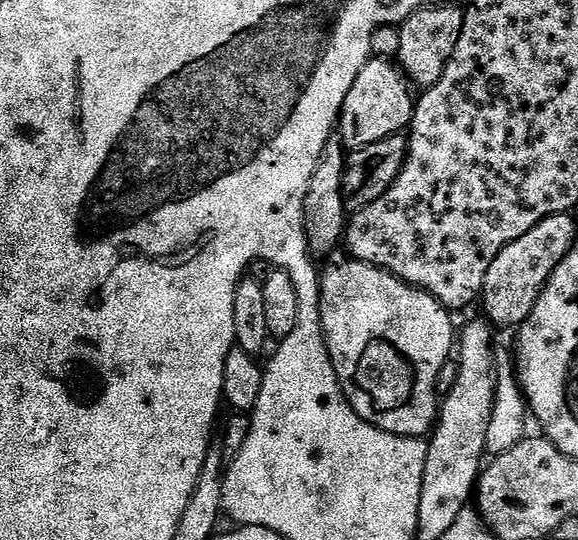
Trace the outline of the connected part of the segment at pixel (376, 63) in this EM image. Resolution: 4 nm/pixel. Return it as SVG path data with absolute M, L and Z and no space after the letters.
M375 57L369 59L366 66L358 73L358 77L354 77L354 85L350 85L350 93L346 93L346 101L340 110L338 137L345 148L369 147L386 137L401 134L412 121L414 94L412 95L411 90L413 91L413 88L404 78L404 72L395 62Z

